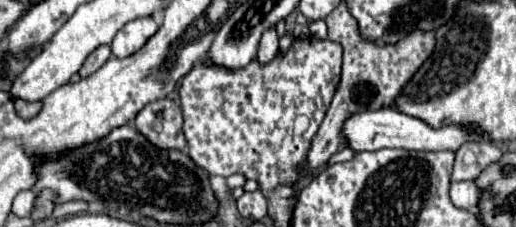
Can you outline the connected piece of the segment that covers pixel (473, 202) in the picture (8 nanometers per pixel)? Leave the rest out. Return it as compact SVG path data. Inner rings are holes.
M473 181L451 183L451 201L453 201L455 207L475 211L477 209L477 199L479 199L479 189L475 187Z

